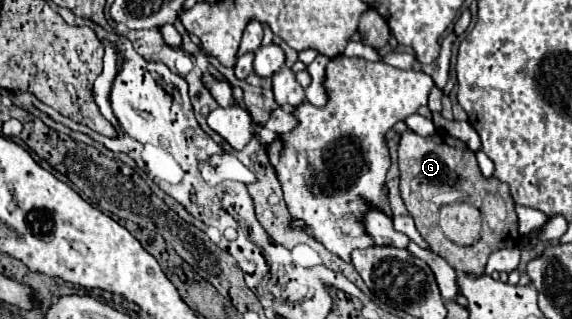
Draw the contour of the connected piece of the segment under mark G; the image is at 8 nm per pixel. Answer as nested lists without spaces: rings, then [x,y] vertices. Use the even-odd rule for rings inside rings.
[[[403,131],[399,137],[397,155],[399,155],[399,171],[401,171],[401,197],[409,209],[409,215],[413,217],[423,241],[437,255],[441,255],[455,271],[481,275],[493,251],[501,247],[519,245],[521,235],[517,231],[517,213],[515,213],[515,203],[509,195],[509,187],[495,177],[485,179],[479,171],[475,153],[463,141],[453,139],[447,133],[443,133],[443,137],[439,133],[431,137],[421,137],[413,131]],[[455,201],[473,203],[483,213],[481,239],[469,247],[461,247],[453,243],[451,239],[445,237],[445,233],[439,227],[439,207]]]

